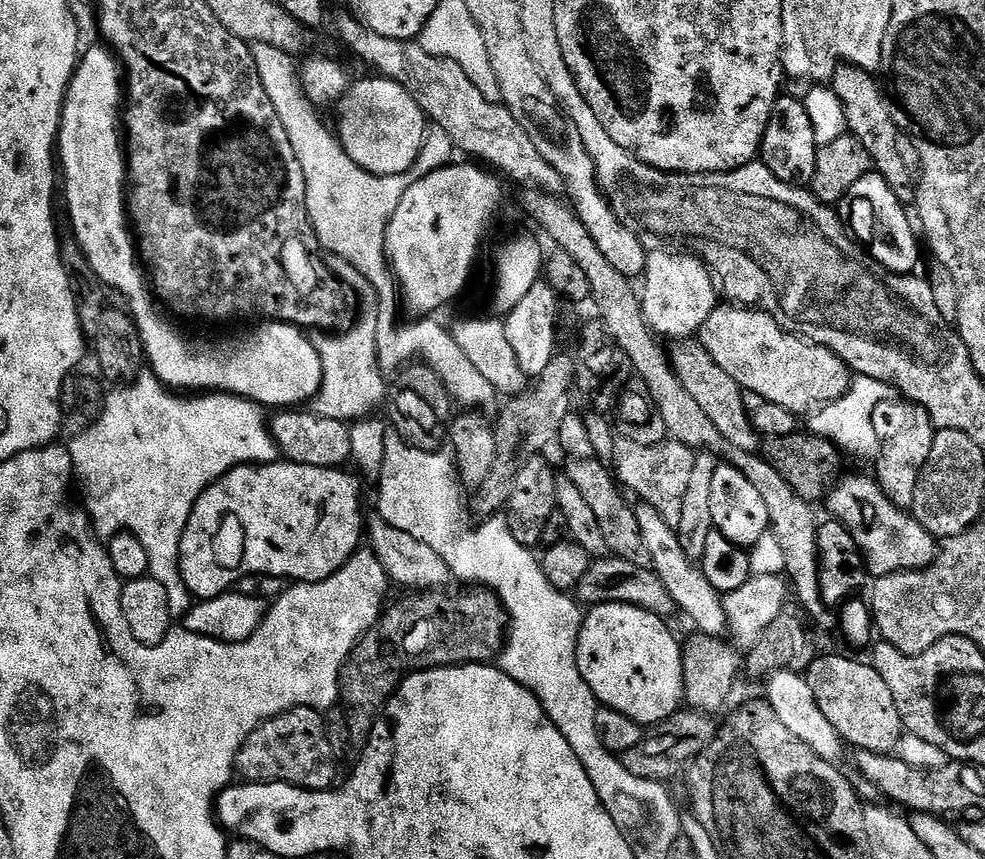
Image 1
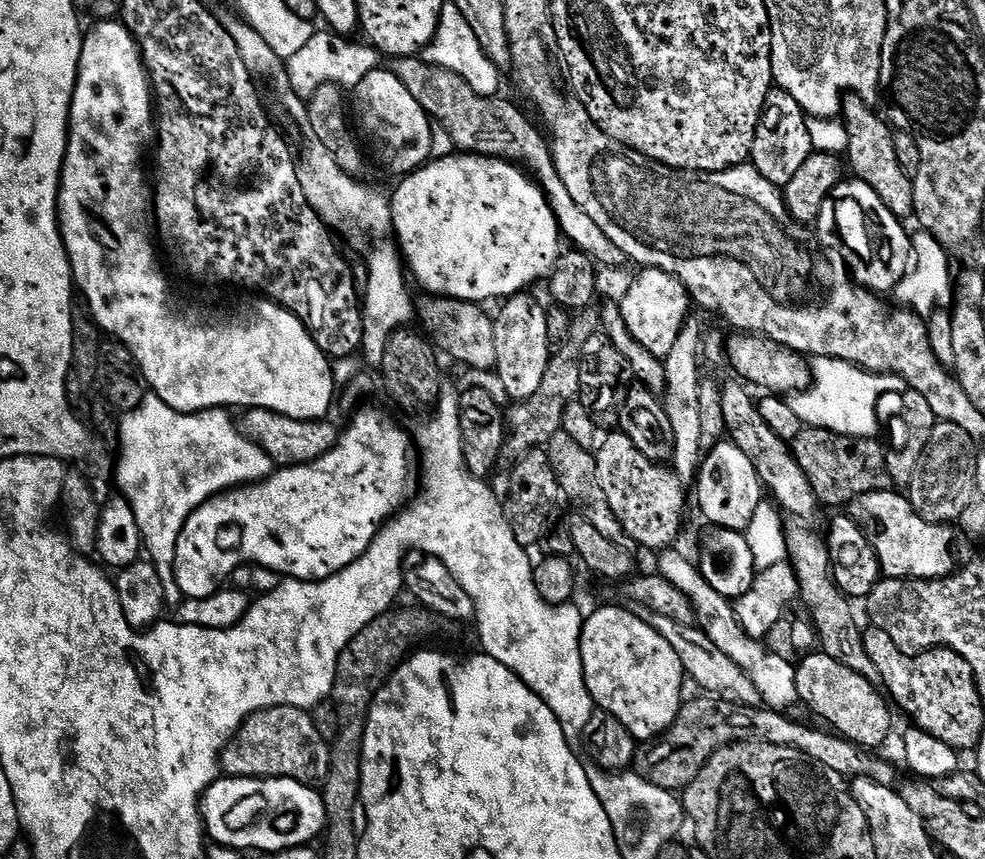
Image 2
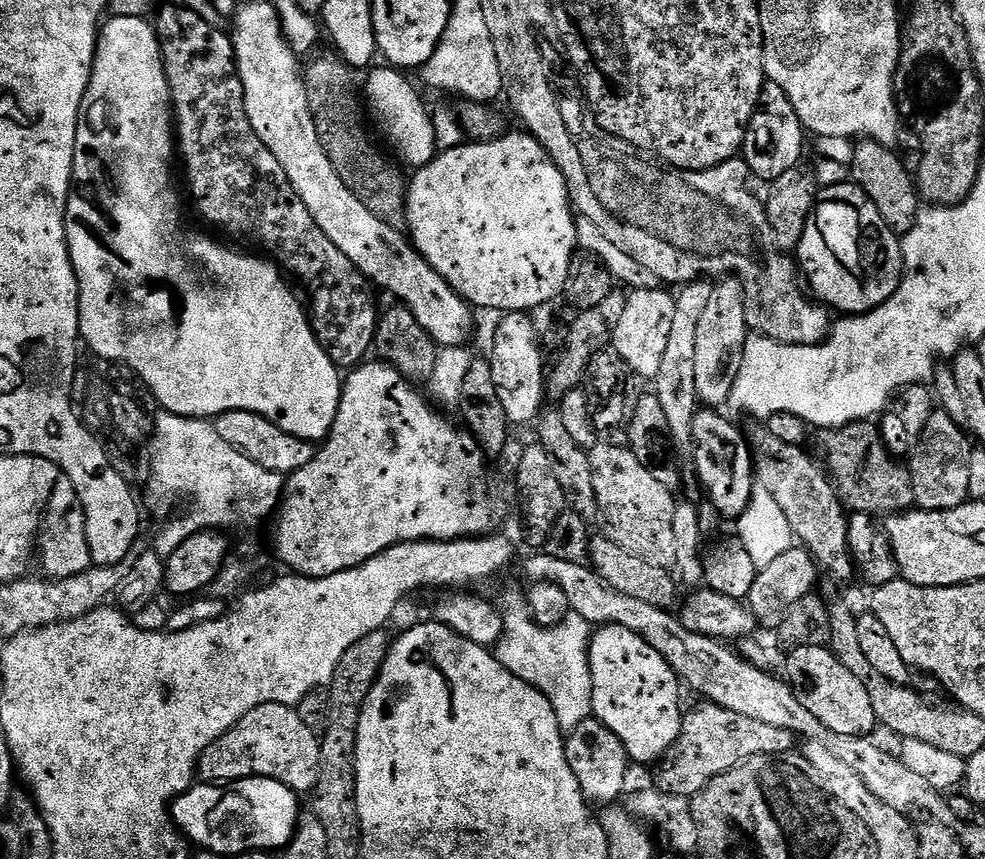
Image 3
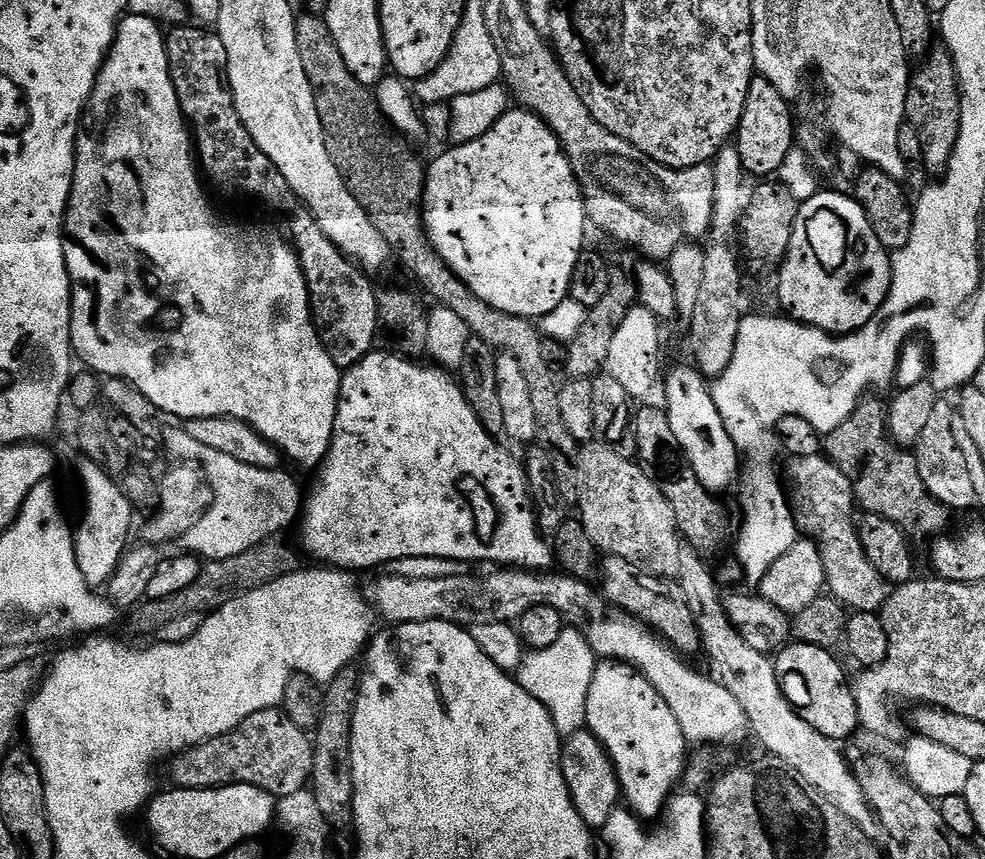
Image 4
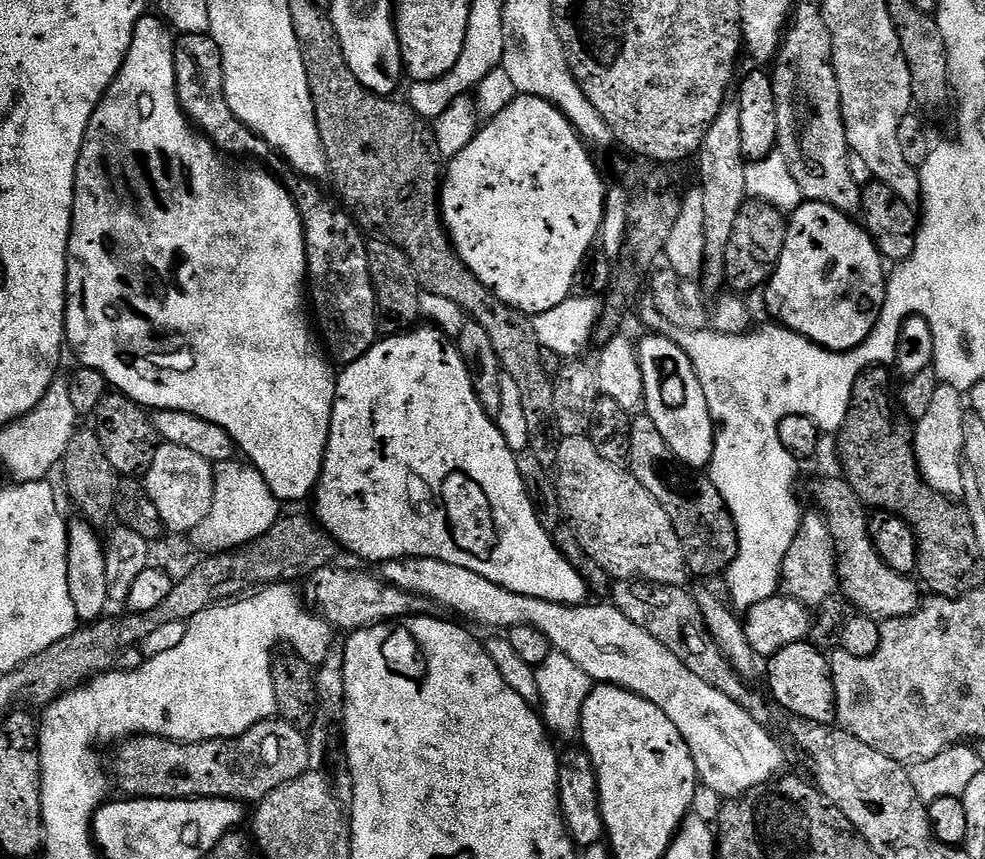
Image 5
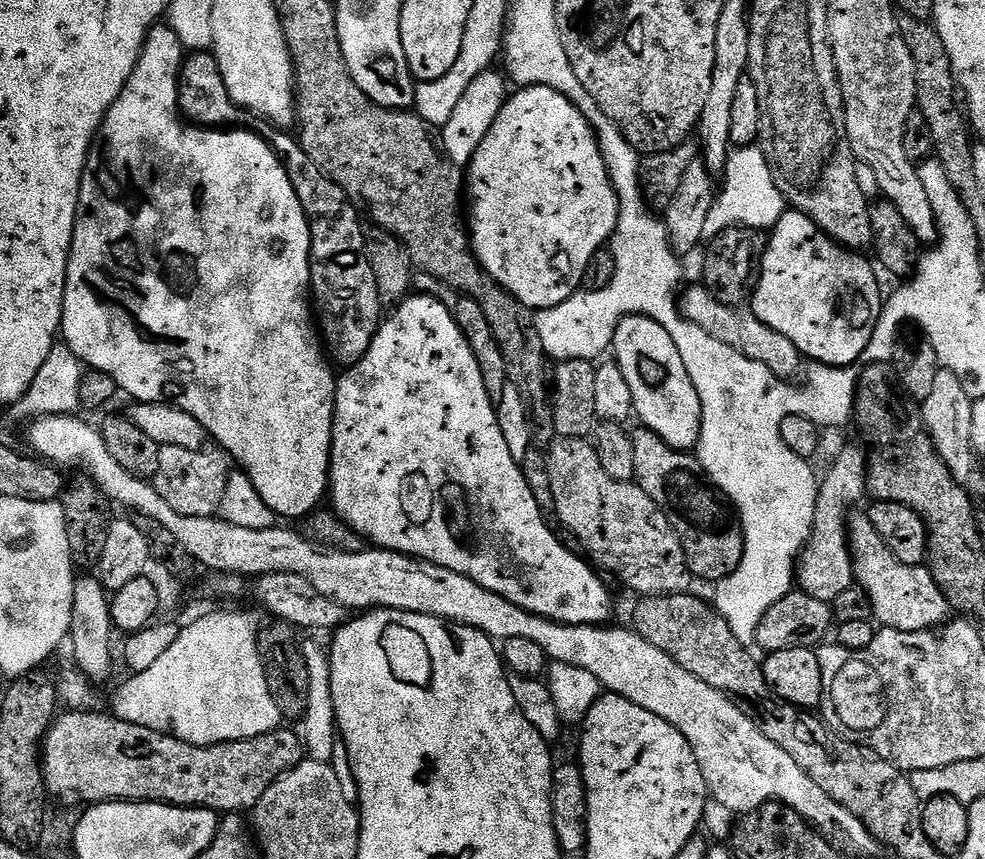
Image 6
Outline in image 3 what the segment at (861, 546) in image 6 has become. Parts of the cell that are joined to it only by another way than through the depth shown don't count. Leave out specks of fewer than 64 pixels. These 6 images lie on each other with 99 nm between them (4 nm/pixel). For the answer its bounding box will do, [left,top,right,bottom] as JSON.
[750,426,854,580]

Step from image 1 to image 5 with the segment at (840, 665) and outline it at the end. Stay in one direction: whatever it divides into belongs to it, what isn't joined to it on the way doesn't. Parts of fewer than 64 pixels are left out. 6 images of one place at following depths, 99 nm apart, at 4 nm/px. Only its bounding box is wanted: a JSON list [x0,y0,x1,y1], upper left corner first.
[766,642,836,725]

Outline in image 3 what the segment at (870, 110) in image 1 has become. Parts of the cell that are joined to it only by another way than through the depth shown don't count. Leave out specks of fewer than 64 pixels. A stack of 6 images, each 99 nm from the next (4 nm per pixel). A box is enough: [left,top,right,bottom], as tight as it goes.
[850,139,922,234]

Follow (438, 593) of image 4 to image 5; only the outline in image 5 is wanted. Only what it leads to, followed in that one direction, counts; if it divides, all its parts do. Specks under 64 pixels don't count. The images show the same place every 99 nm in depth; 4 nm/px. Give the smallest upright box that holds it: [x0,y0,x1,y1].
[302,566,429,634]

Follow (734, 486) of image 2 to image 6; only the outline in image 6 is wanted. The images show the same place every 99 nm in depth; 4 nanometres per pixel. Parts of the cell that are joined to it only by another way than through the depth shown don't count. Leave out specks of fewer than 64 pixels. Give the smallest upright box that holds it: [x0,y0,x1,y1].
[611,316,702,450]

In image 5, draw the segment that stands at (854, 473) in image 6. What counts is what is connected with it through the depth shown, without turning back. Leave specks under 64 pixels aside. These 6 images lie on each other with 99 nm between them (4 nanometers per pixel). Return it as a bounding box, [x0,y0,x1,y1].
[780,511,838,610]

